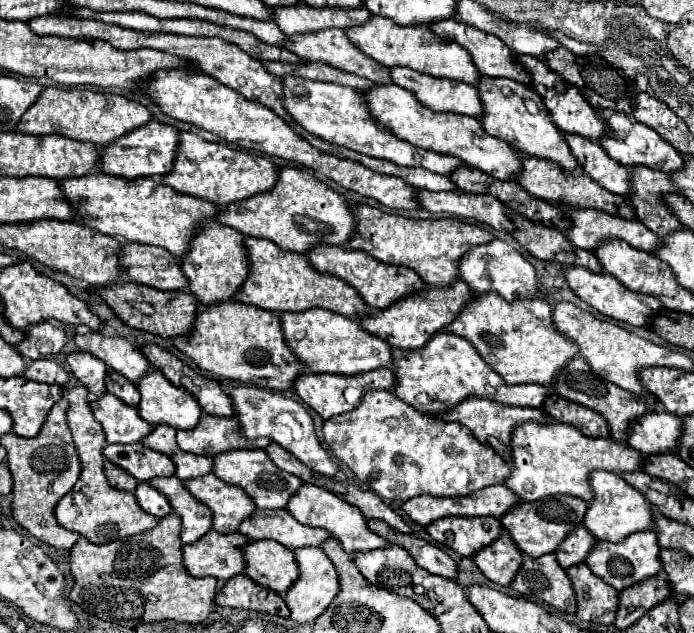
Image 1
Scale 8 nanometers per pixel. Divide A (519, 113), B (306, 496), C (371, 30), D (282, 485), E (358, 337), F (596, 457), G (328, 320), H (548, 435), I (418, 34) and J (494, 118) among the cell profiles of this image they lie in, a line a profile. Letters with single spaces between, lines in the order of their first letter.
A J
B
C I
D
E G
F H

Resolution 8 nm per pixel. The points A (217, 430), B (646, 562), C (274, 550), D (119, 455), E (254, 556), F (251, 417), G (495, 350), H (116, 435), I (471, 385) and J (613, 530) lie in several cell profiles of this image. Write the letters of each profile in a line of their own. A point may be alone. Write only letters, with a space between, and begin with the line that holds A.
A
B
C E
D
F
G
H
I
J

